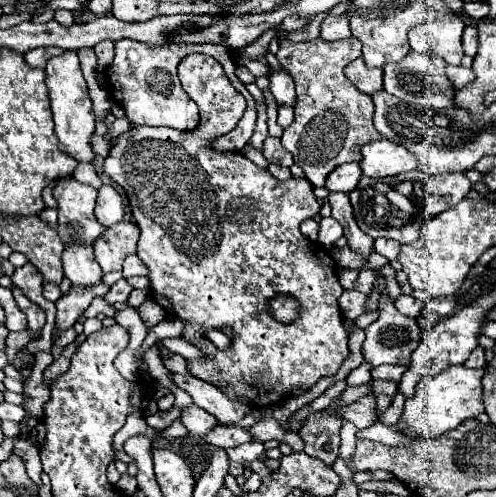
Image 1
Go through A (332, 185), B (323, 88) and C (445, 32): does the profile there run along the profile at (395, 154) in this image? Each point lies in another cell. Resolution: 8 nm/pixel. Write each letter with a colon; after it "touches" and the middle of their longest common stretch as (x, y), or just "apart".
A: touches (360, 168)
B: touches (364, 145)
C: apart

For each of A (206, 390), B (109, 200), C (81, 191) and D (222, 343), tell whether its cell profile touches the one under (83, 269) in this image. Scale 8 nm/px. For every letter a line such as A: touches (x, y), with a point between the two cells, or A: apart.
A: apart
B: apart
C: touches (79, 243)
D: apart

